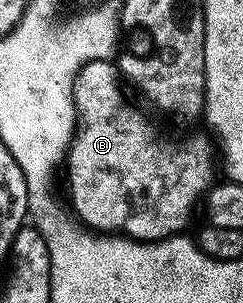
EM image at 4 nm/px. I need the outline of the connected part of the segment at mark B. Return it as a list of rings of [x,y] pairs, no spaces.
[[[95,60],[87,63],[73,81],[73,102],[77,105],[77,129],[73,135],[73,144],[69,147],[67,155],[67,170],[69,166],[69,198],[73,201],[71,210],[74,215],[84,225],[94,228],[99,232],[124,232],[128,237],[135,238],[139,242],[158,242],[161,238],[171,238],[180,235],[189,226],[189,221],[193,218],[193,213],[198,213],[199,199],[214,185],[213,178],[213,150],[215,154],[215,142],[208,133],[189,134],[186,138],[168,138],[161,134],[161,130],[140,110],[137,106],[132,106],[125,99],[125,90],[121,87],[123,75],[118,63],[113,60]]]

